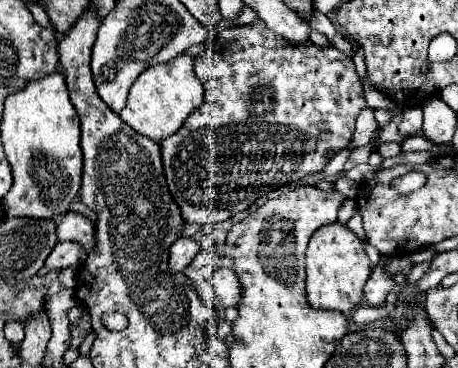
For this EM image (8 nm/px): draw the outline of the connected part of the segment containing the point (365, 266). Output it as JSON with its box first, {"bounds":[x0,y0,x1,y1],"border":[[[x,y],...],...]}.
{"bounds":[306,221,370,313],"border":[[[340,221],[322,225],[310,239],[308,251],[306,251],[306,299],[312,307],[316,309],[336,309],[342,313],[352,311],[354,307],[360,305],[362,301],[362,287],[370,275],[370,261],[368,255],[364,253],[364,241],[352,233],[346,225]]]}

